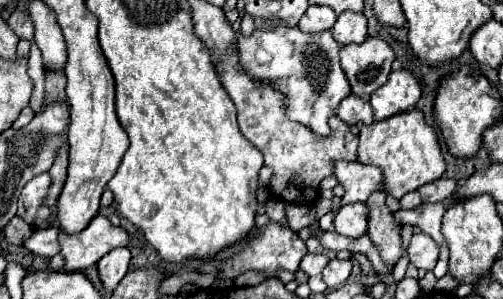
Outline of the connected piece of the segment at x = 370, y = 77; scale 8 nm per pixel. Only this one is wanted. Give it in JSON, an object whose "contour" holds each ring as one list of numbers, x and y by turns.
{"contour":[[366,38,364,44,348,44,340,50,340,64,346,72,346,78,352,86,352,94,370,96,376,88,380,88,390,74,390,64,394,62,392,48,382,38]]}

